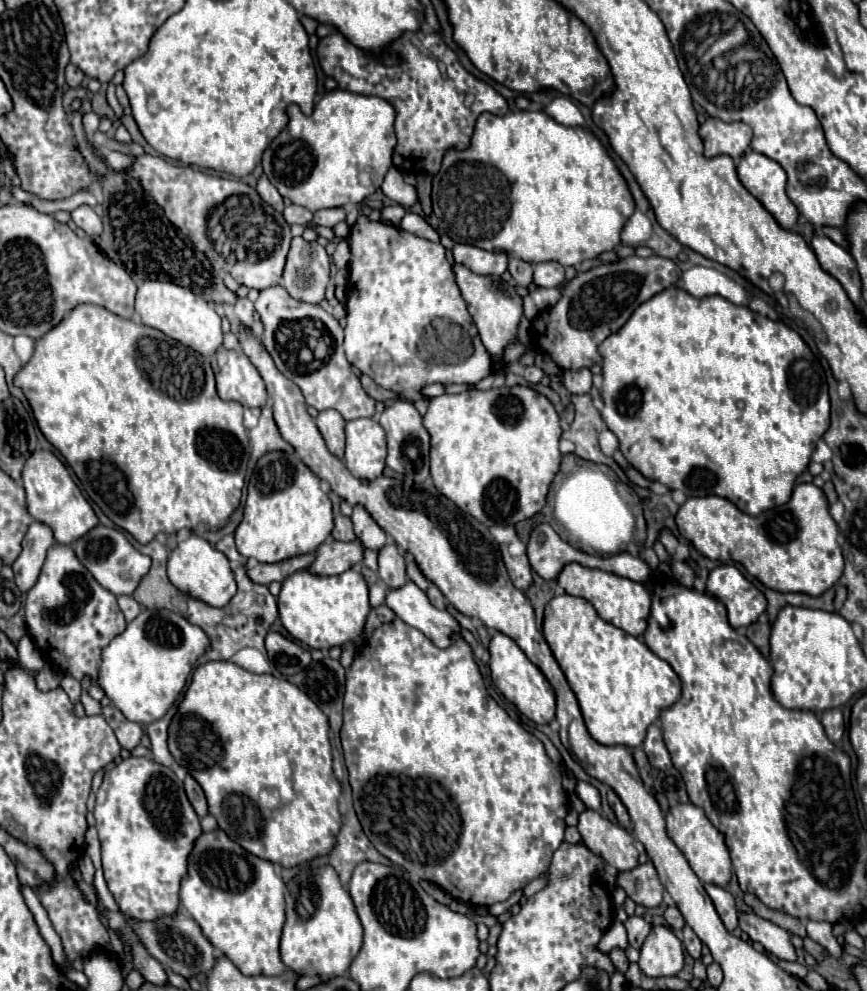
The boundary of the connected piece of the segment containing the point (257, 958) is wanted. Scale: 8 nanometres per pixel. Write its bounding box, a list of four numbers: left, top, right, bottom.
[180,831,286,975]

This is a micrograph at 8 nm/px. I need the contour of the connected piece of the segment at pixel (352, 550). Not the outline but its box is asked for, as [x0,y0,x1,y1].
[308,541,364,575]

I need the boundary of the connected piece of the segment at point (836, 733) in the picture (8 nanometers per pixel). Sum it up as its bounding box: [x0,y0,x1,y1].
[820,709,844,743]

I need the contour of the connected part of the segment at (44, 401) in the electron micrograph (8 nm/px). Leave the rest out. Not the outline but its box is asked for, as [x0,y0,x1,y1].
[14,303,250,543]

